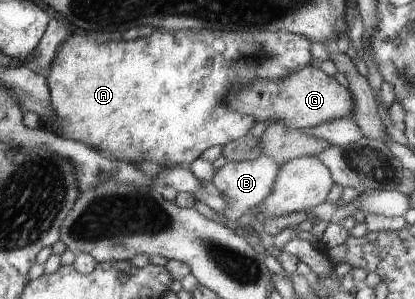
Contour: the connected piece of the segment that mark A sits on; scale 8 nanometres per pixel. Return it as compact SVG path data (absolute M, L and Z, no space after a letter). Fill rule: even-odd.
M188 29L161 31L160 33L153 33L150 37L135 40L123 39L122 41L110 41L109 43L98 43L98 40L93 36L70 35L69 39L61 45L61 49L56 57L54 57L49 72L46 75L48 89L50 89L50 98L48 100L47 110L41 114L39 129L51 129L48 124L48 114L50 113L50 108L54 107L56 119L58 119L58 125L60 125L60 131L58 131L56 135L64 139L84 143L84 145L88 145L88 147L96 151L104 152L111 158L124 160L125 162L136 165L142 163L142 161L152 161L152 159L154 159L154 161L158 161L158 163L164 165L164 167L189 168L206 149L210 149L210 147L214 147L214 145L224 147L224 145L230 143L230 141L236 141L236 139L240 139L240 137L253 133L256 126L256 119L254 119L252 115L242 115L242 113L230 109L228 103L226 103L226 97L232 93L232 87L234 87L234 85L248 85L248 83L254 83L254 81L258 81L258 79L280 81L280 79L284 79L284 77L290 77L290 75L296 73L296 71L302 71L304 67L312 66L318 59L312 55L311 39L306 38L306 36L287 31L241 32L210 29L198 31Z

